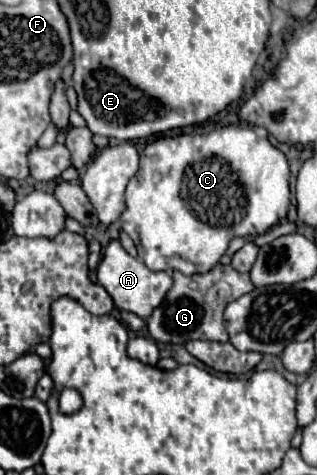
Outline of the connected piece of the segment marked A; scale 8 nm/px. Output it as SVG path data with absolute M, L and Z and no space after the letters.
M113 240L105 248L103 258L101 258L99 266L97 266L97 278L99 278L99 284L113 296L115 306L119 310L133 312L133 314L141 316L143 320L149 318L149 314L161 304L167 290L173 286L173 280L171 280L169 274L149 270L141 260L135 260L133 256L129 256L123 250L123 246L119 244L119 240Z

